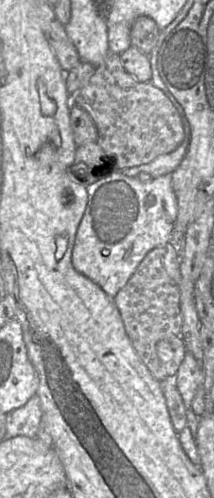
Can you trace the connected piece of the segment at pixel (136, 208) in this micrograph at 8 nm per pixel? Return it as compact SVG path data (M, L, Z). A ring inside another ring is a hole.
M115 172L86 188L88 203L76 233L72 265L114 299L148 252L171 241L178 213L171 174L146 182Z

